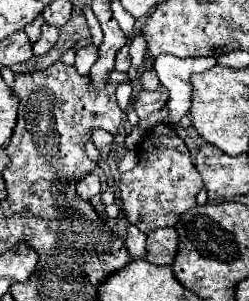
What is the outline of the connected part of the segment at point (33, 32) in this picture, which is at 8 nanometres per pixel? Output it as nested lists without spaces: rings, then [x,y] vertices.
[[[39,16],[39,18],[35,18],[35,22],[31,22],[31,24],[27,24],[27,26],[23,28],[23,30],[27,32],[31,44],[35,44],[35,42],[39,40],[39,30],[41,30],[43,24],[45,24],[45,22],[43,22],[43,16]]]

